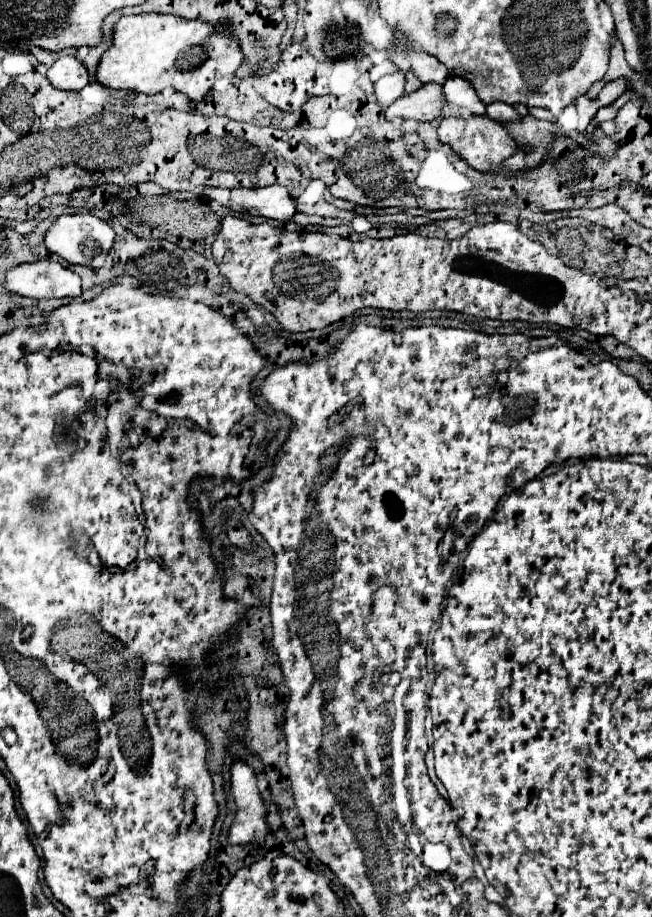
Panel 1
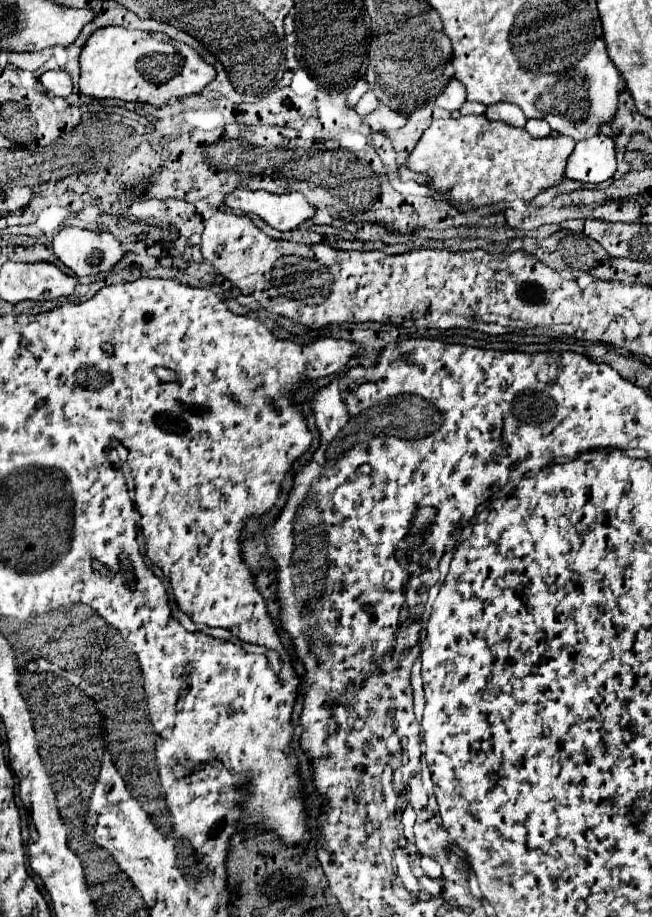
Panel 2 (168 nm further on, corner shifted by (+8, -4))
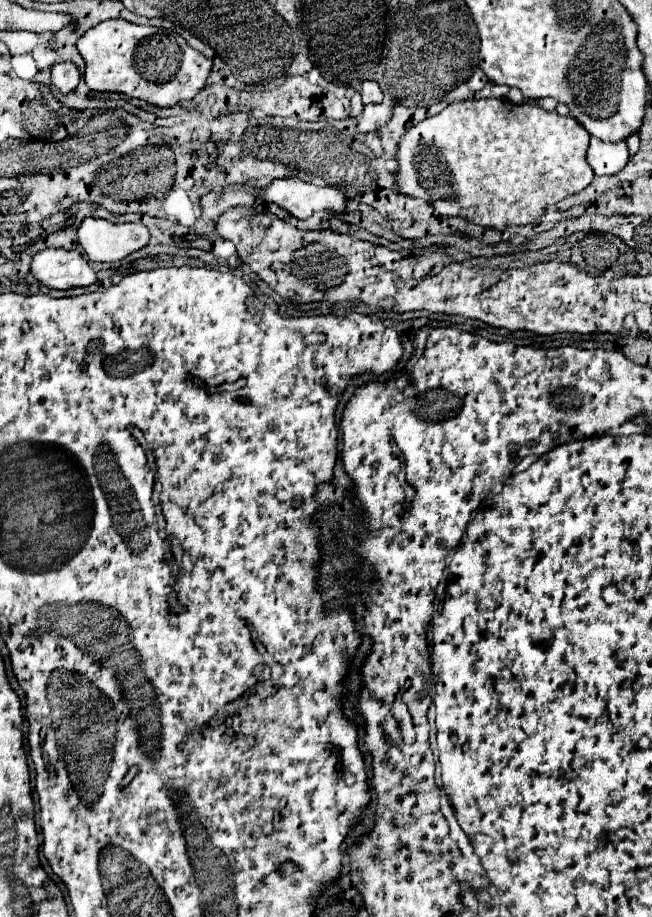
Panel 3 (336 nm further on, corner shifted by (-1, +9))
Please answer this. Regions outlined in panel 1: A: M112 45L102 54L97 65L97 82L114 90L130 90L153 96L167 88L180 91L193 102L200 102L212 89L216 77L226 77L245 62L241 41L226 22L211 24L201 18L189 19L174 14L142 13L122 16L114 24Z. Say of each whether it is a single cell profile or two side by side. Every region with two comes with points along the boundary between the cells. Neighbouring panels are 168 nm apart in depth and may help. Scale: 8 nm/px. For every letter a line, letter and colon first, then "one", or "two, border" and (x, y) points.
A: one

